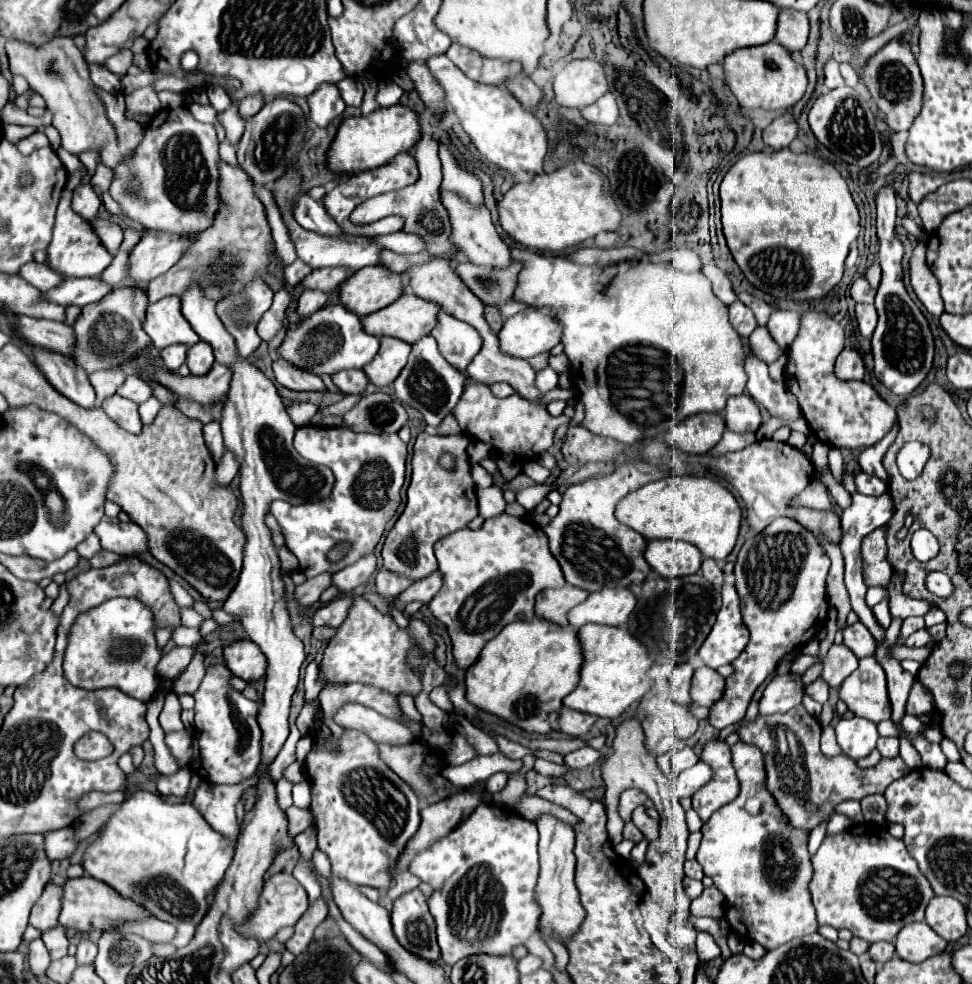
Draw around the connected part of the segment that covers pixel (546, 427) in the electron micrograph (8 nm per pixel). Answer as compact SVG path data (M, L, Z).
M471 382L467 384L459 404L455 406L453 416L459 422L463 434L475 438L477 442L491 444L501 454L513 454L519 458L537 458L539 454L547 452L553 446L553 432L559 426L557 418L553 418L546 410L550 401L557 399L568 400L574 396L572 389L555 389L545 393L540 402L527 402L519 394L497 398L489 384L485 382Z

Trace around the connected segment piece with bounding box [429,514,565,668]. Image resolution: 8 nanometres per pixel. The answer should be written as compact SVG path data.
M499 514L483 522L479 530L457 530L435 544L435 556L439 560L439 572L443 576L443 586L429 602L431 614L447 626L447 632L453 642L453 656L457 666L469 668L477 662L483 646L495 638L509 622L525 618L525 614L535 614L535 596L543 588L559 588L565 584L559 562L551 556L547 546L545 532L523 518L513 518Z

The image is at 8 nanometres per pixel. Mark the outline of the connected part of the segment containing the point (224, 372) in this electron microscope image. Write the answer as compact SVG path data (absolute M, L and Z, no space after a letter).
M215 362L205 376L181 378L179 374L171 374L167 370L149 366L147 372L153 372L153 380L157 380L173 392L179 392L179 396L195 396L195 400L215 400L215 396L223 396L223 392L229 390L229 382L233 376L233 370L219 362Z

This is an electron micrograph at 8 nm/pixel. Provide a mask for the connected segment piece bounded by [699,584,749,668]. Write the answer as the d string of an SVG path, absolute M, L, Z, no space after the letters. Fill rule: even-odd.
M723 584L723 606L717 614L717 620L699 648L699 658L709 668L719 668L725 664L731 664L735 656L739 656L739 650L747 646L749 632L741 620L739 612L739 596L733 584Z

